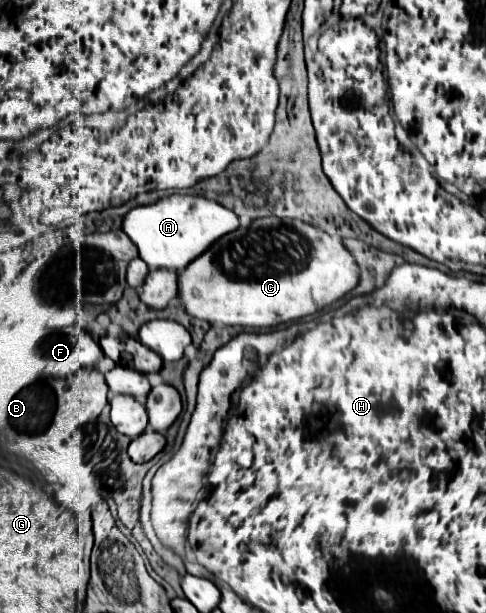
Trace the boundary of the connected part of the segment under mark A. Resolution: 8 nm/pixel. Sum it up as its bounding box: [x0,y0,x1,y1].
[122,194,238,272]

